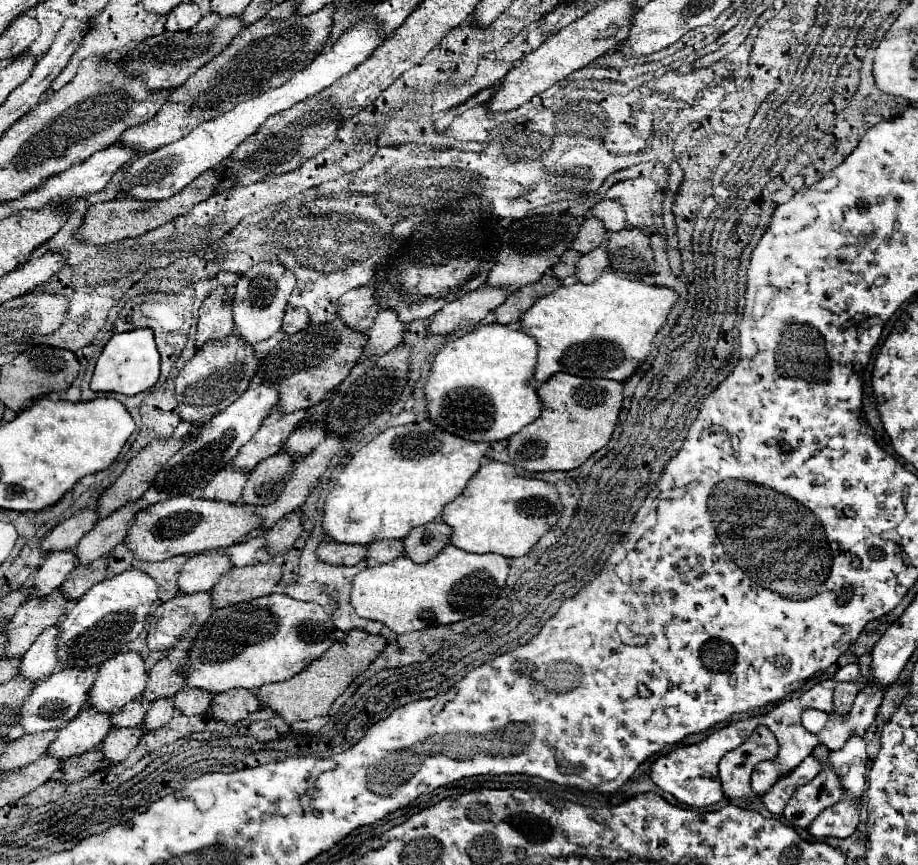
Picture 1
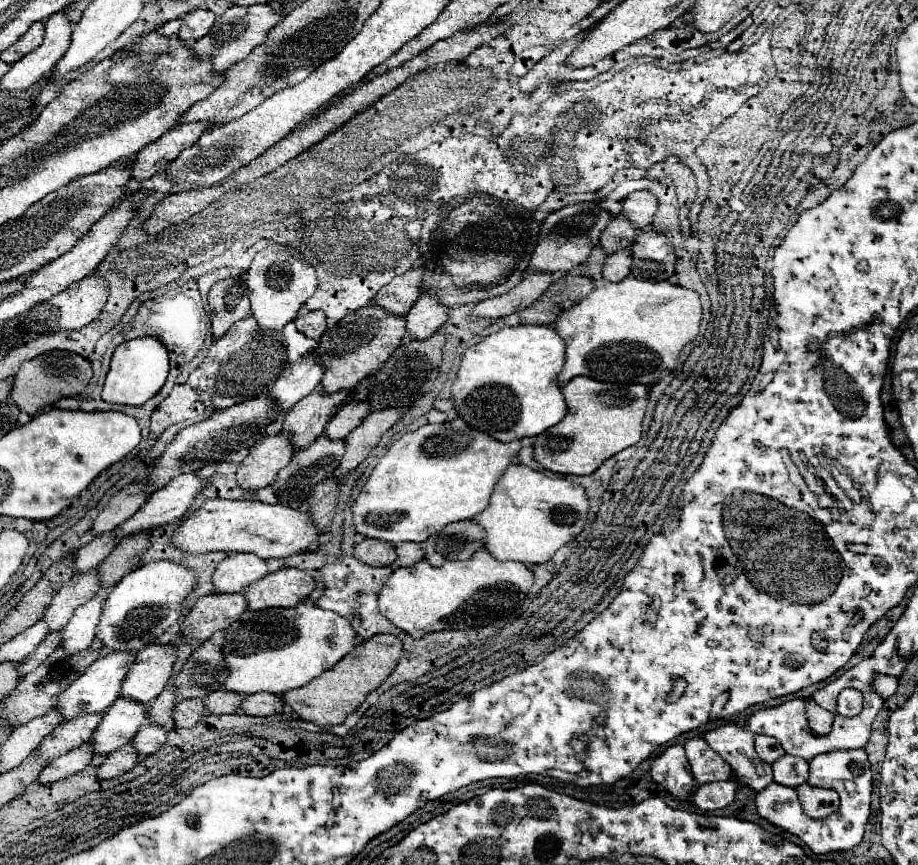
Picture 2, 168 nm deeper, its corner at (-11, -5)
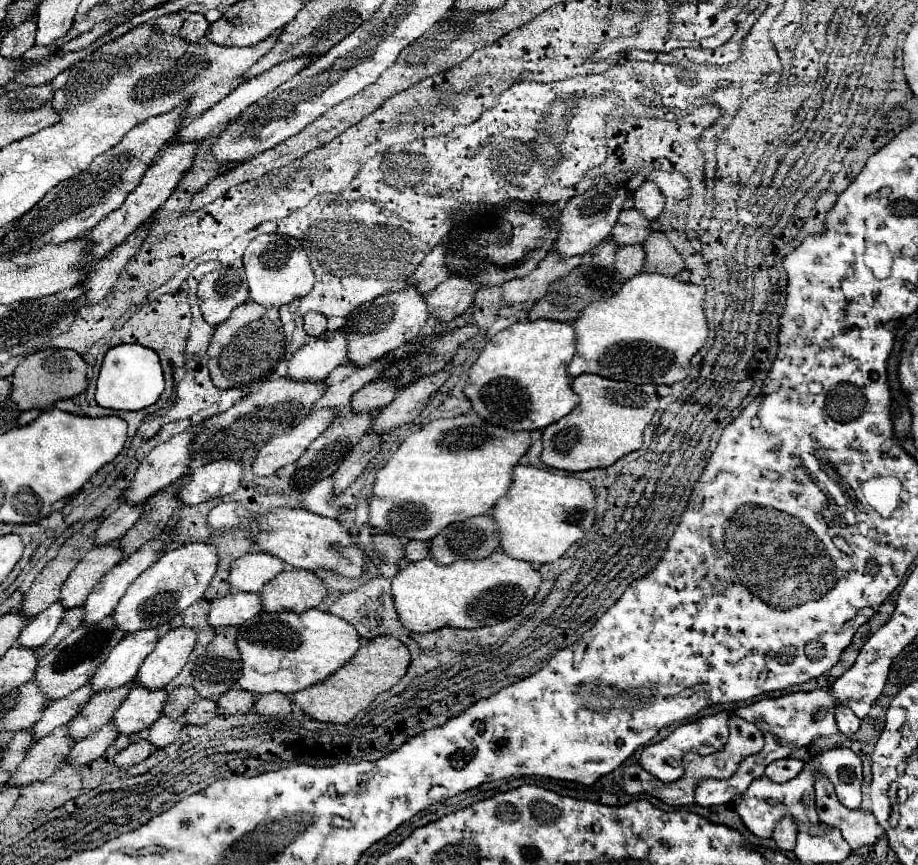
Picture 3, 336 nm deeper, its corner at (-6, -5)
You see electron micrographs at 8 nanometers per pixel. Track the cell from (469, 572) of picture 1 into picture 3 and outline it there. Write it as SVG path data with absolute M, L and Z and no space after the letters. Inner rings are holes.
M497 549L477 561L439 565L427 557L417 563L407 563L407 567L393 577L391 593L399 621L411 633L429 633L441 627L485 627L515 617L531 601L539 585L541 575L531 563L505 557L505 553Z

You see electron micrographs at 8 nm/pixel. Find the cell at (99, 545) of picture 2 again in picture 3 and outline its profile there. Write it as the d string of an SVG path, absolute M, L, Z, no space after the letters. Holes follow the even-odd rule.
M121 503L115 513L111 513L97 529L95 533L95 545L109 545L115 539L121 539L139 519L143 507L141 505L129 505Z

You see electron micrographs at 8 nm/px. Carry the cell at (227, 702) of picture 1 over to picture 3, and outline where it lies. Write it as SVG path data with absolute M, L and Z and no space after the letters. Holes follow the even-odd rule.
M269 693L257 697L253 711L259 715L287 715L291 711L291 697L285 693Z

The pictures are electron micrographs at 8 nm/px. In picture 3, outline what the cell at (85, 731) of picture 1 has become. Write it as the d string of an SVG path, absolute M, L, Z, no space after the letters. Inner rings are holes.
M139 685L133 687L111 719L117 735L133 735L147 729L153 721L161 717L165 701L167 693L163 689L147 691Z

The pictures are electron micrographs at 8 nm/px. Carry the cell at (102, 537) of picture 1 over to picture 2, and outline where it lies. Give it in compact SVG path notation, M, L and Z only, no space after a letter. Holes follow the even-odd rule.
M184 473L174 477L166 487L154 491L148 501L116 529L116 537L128 537L132 533L154 529L164 523L178 521L194 503L196 495L206 489L208 479L198 477L196 473Z

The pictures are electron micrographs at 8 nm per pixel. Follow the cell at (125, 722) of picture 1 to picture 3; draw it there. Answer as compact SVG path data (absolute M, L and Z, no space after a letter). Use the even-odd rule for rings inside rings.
M181 685L181 687L175 687L175 689L167 689L167 705L163 707L163 715L179 719L185 713L185 709L197 699L199 699L199 695L191 685Z

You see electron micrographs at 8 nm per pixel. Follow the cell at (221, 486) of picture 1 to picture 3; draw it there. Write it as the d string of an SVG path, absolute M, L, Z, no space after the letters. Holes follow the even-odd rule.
M329 409L315 411L307 419L303 419L295 429L287 431L281 437L271 439L271 443L267 443L263 449L257 451L251 465L253 473L269 477L277 469L295 463L303 455L303 451L331 425L333 417L335 415Z

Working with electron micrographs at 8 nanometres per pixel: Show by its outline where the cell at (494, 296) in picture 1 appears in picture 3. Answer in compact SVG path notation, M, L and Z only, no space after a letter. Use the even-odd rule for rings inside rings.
M549 251L547 257L537 265L537 269L523 277L523 279L513 279L501 285L503 291L503 303L505 305L515 305L515 303L535 303L539 301L545 293L547 287L567 275L573 267L581 263L581 257L571 257L571 259L561 259L557 251Z

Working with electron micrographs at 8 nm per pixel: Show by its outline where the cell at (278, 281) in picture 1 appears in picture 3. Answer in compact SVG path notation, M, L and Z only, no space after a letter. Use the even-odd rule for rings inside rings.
M259 235L255 237L243 255L245 265L245 277L249 283L249 297L263 305L265 309L281 309L283 305L289 305L295 299L301 299L305 293L313 289L315 275L309 265L307 253L303 251L301 243L291 237L279 237L279 235Z

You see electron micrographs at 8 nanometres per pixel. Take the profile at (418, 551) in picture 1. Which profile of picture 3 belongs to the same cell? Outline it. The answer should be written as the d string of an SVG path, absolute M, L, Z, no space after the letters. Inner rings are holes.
M489 515L449 525L431 539L431 559L449 565L459 559L483 559L499 547L499 531Z

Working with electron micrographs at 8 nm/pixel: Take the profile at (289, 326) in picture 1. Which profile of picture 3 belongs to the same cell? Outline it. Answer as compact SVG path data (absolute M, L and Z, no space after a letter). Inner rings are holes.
M307 313L305 315L305 333L311 337L319 337L327 331L327 319L321 313Z

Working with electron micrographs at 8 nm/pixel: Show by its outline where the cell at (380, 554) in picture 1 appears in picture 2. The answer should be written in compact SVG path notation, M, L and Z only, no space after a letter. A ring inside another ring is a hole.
M400 543L396 545L396 563L394 567L410 567L414 563L418 563L420 559L424 559L424 549L420 543Z

